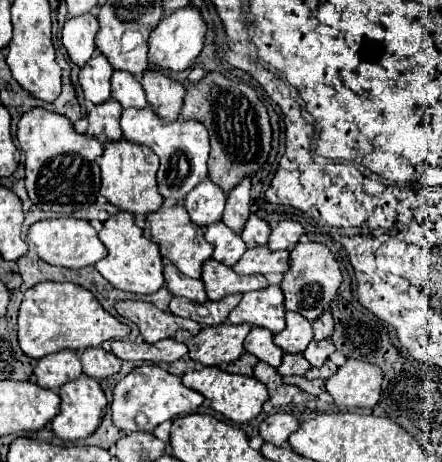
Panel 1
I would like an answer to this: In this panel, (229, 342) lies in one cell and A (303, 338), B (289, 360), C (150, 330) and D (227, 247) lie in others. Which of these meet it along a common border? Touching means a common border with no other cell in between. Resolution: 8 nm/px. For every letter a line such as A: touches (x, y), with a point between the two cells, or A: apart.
A: apart
B: apart
C: touches (187, 330)
D: apart

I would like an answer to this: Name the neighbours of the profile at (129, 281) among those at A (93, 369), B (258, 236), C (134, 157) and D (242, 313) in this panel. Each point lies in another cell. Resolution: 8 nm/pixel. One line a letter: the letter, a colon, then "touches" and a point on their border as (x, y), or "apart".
A: apart
B: apart
C: touches (127, 211)
D: apart

